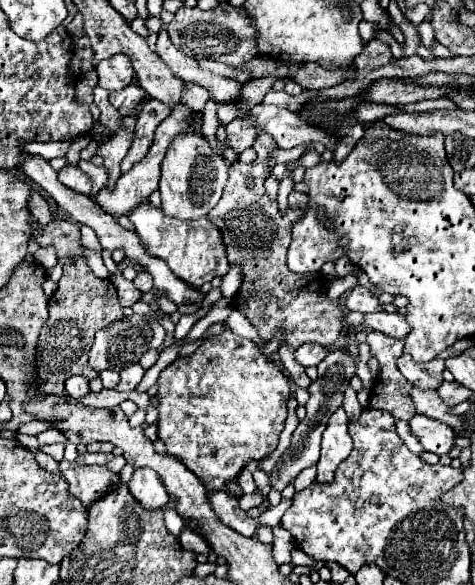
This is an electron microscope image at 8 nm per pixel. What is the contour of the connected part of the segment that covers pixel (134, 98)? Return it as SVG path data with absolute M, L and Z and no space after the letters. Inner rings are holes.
M128 85L126 89L112 91L112 93L110 93L110 103L112 103L112 107L116 107L116 109L136 107L136 105L144 99L144 95L146 95L146 93L142 93L142 87L138 87L138 85Z

